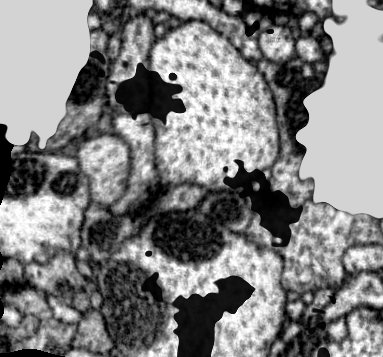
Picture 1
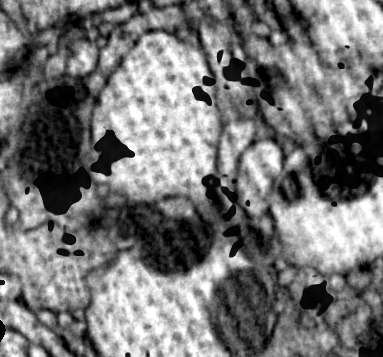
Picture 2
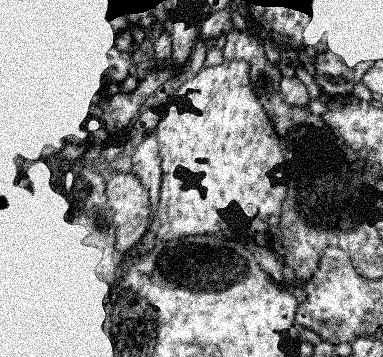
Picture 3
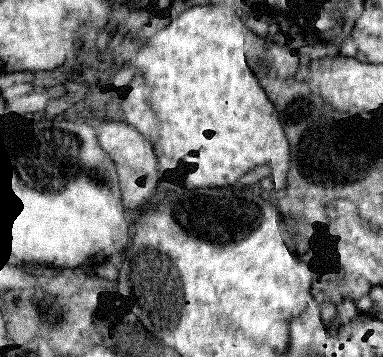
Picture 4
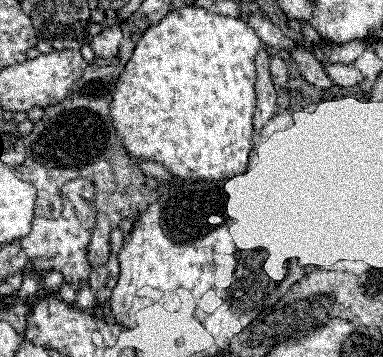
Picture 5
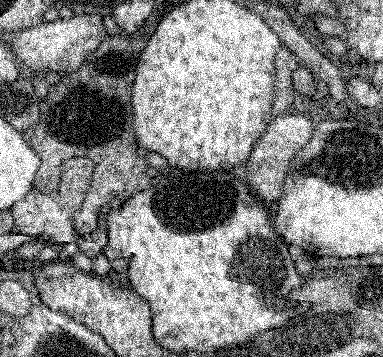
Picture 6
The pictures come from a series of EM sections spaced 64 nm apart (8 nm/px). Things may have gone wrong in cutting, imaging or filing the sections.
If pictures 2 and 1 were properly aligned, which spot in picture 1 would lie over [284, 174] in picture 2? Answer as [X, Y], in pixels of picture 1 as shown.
[74, 171]

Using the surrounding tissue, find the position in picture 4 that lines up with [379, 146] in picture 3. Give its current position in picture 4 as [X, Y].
[369, 102]

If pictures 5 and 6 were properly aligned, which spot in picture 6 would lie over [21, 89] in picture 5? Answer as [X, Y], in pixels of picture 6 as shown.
[34, 52]

